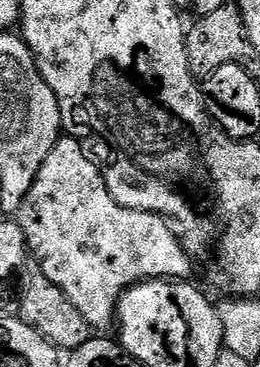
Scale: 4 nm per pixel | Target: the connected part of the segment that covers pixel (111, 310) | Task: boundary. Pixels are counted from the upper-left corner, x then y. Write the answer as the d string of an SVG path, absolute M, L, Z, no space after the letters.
M61 137L54 145L50 157L46 157L46 161L42 161L42 169L38 169L38 177L34 181L34 185L30 185L30 193L26 193L26 197L20 206L18 222L20 228L24 231L24 241L31 258L40 264L42 273L46 273L46 277L50 277L50 281L54 281L54 285L58 285L58 289L62 289L62 293L66 293L66 297L70 297L74 309L78 309L78 313L82 313L82 317L88 323L89 328L92 329L108 327L111 323L113 326L116 319L116 306L120 304L120 298L125 291L129 291L136 283L146 283L150 279L184 281L191 276L188 274L192 270L194 271L192 259L180 244L180 236L176 234L173 224L163 215L155 215L149 211L139 211L138 209L126 209L122 205L118 205L118 201L114 201L114 197L110 197L110 193L106 189L104 177L100 173L96 160L88 154L86 148L77 139L71 137Z

